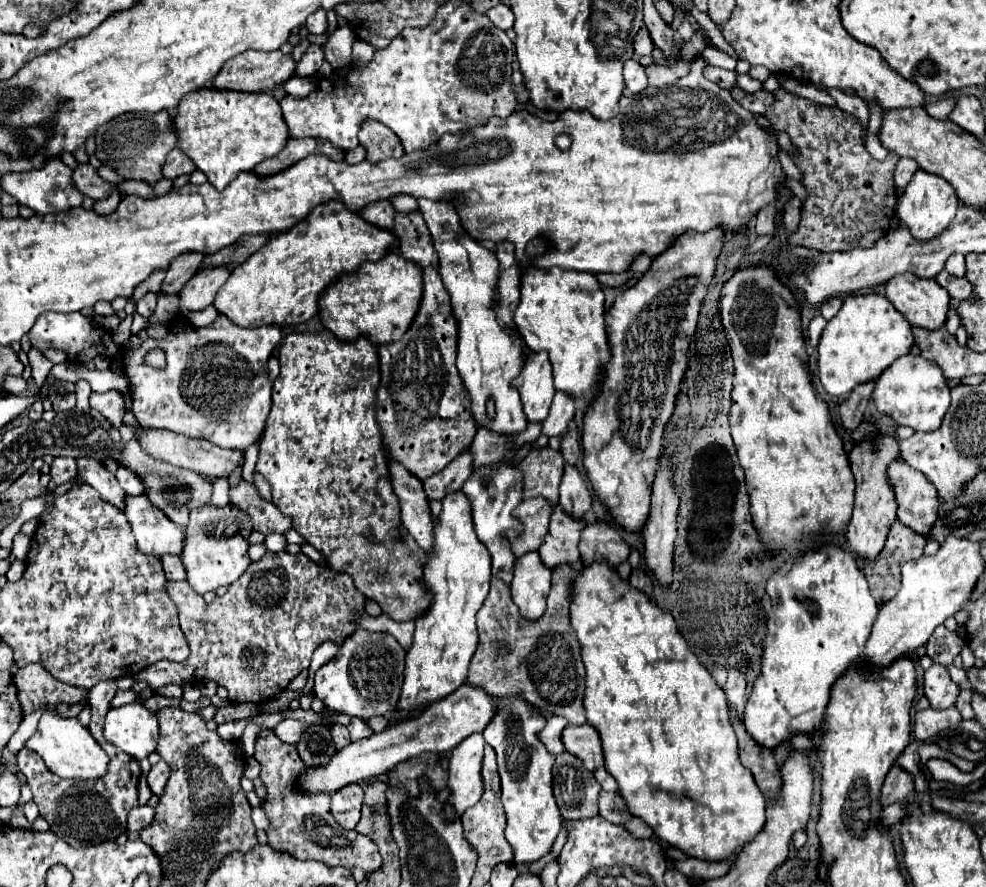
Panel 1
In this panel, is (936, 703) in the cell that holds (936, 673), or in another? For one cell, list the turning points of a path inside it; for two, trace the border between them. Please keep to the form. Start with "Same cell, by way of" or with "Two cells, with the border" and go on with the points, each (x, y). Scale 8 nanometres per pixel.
Same cell, by way of (933, 679), (938, 692)

